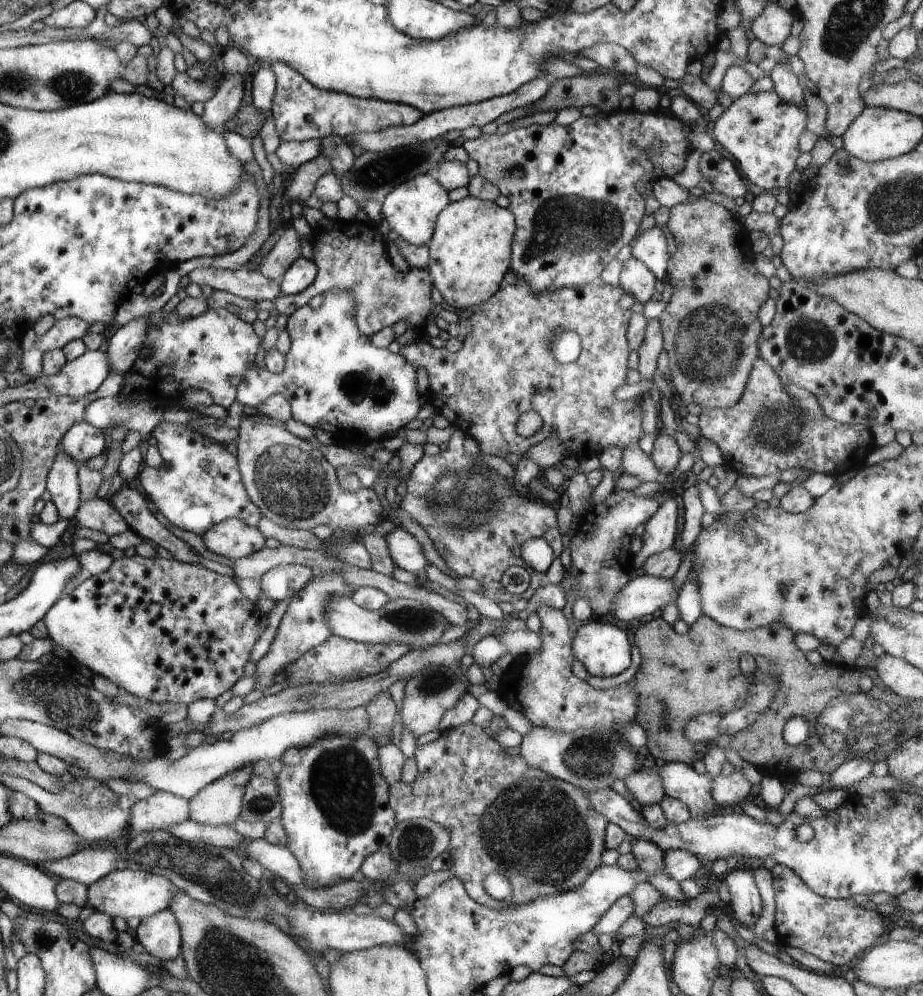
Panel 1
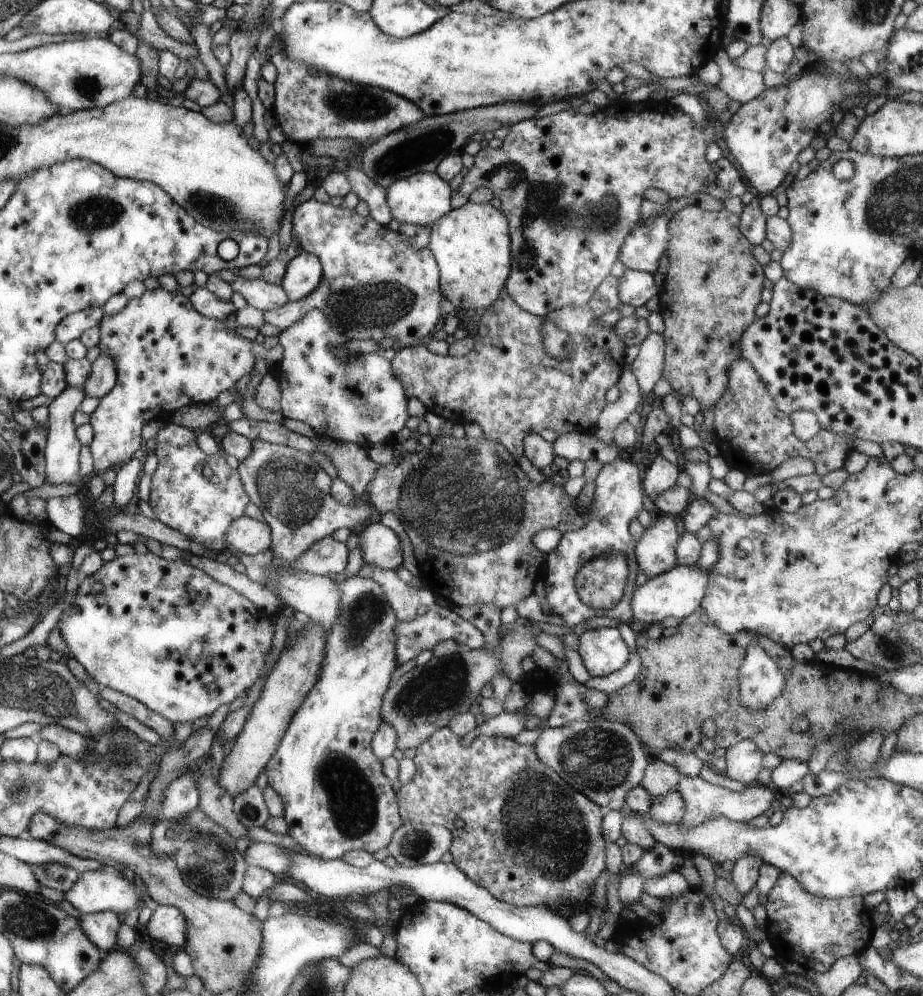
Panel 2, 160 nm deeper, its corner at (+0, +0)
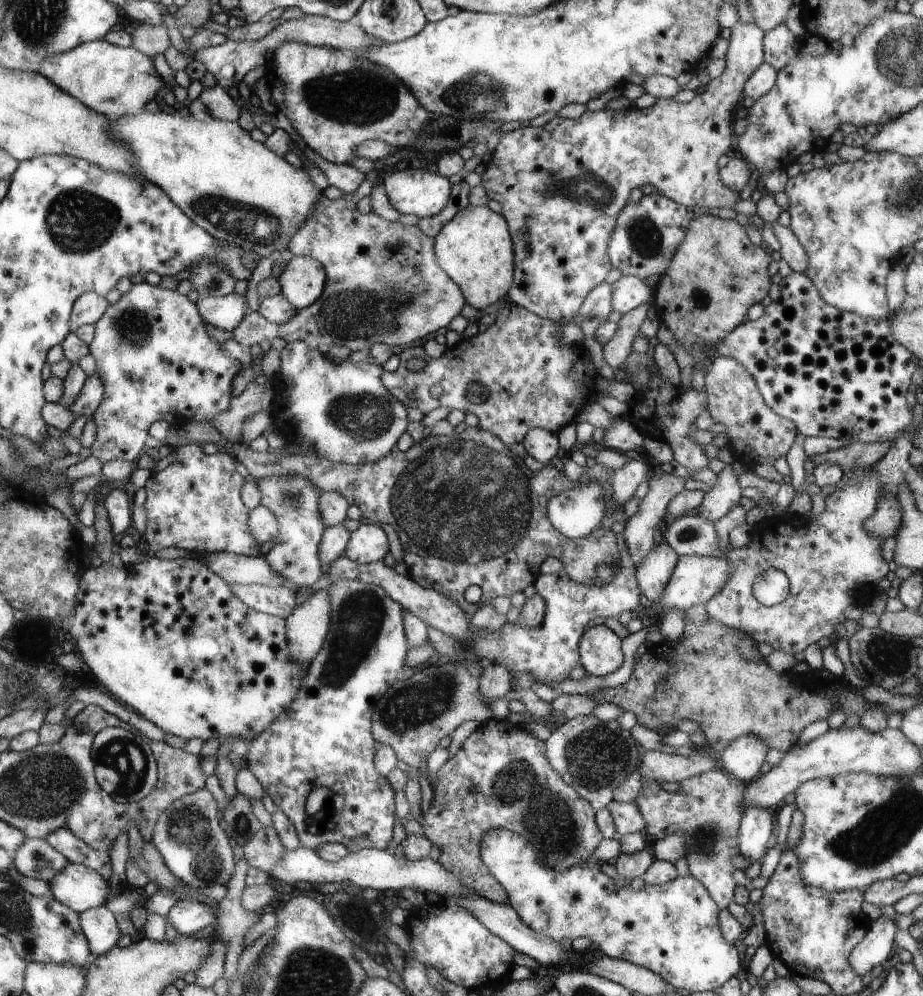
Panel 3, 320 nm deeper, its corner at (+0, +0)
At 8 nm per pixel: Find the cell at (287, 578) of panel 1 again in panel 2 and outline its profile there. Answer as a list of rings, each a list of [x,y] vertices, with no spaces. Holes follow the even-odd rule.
[[[331,536],[324,537],[290,565],[291,571],[322,576],[340,573],[346,568],[348,553],[346,543],[339,542]]]

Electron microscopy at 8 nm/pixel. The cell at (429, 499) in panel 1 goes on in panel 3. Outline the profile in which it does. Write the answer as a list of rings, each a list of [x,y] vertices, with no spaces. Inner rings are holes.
[[[466,427],[462,433],[453,432],[451,435],[428,435],[424,437],[420,442],[415,442],[414,445],[406,450],[405,452],[400,451],[398,448],[394,449],[386,457],[381,458],[377,463],[366,463],[362,466],[347,465],[346,463],[335,463],[324,457],[318,457],[316,455],[300,455],[300,454],[287,454],[284,456],[274,455],[267,451],[253,451],[249,449],[249,446],[242,445],[235,447],[233,450],[234,456],[240,461],[246,470],[249,472],[249,477],[259,481],[260,479],[265,479],[272,477],[273,475],[300,475],[305,479],[310,479],[312,484],[315,484],[319,488],[320,492],[337,492],[340,496],[343,496],[348,502],[349,506],[358,506],[362,511],[362,517],[370,522],[377,522],[377,525],[381,524],[391,524],[398,534],[398,538],[404,549],[403,561],[406,563],[408,568],[408,574],[411,575],[417,583],[421,583],[424,587],[428,589],[434,589],[440,591],[442,594],[448,595],[452,600],[455,600],[463,609],[469,614],[473,615],[480,606],[489,600],[495,599],[497,596],[512,596],[516,592],[523,592],[523,590],[529,585],[533,584],[536,577],[540,574],[540,564],[548,558],[548,556],[554,556],[558,558],[565,565],[564,572],[577,583],[585,585],[598,585],[602,586],[606,583],[610,583],[609,580],[617,573],[616,568],[616,558],[617,554],[617,543],[615,542],[616,529],[627,522],[627,516],[624,512],[623,507],[619,507],[614,504],[613,492],[611,485],[611,474],[609,473],[609,468],[602,464],[596,464],[592,468],[584,467],[584,474],[580,476],[580,480],[592,480],[600,481],[603,489],[606,490],[606,502],[608,502],[607,513],[605,514],[605,519],[603,520],[602,526],[599,526],[596,530],[590,532],[582,538],[569,539],[563,534],[560,534],[558,530],[550,524],[547,517],[547,504],[548,501],[560,492],[565,490],[576,488],[581,482],[572,481],[570,478],[566,477],[563,468],[559,461],[552,462],[548,465],[544,465],[540,471],[531,471],[524,464],[523,458],[512,453],[506,445],[497,436],[492,433],[485,431],[483,428],[478,427]],[[468,586],[480,586],[483,595],[479,600],[478,604],[470,604],[466,601],[464,597],[464,591]]]

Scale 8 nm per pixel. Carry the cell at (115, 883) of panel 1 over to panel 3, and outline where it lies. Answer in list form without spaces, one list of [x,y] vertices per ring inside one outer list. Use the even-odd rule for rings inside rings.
[[[68,863],[53,876],[53,880],[50,879],[47,883],[50,890],[53,891],[53,897],[71,907],[78,914],[92,907],[103,906],[105,900],[111,896],[108,880],[101,876],[98,871],[81,864]]]

